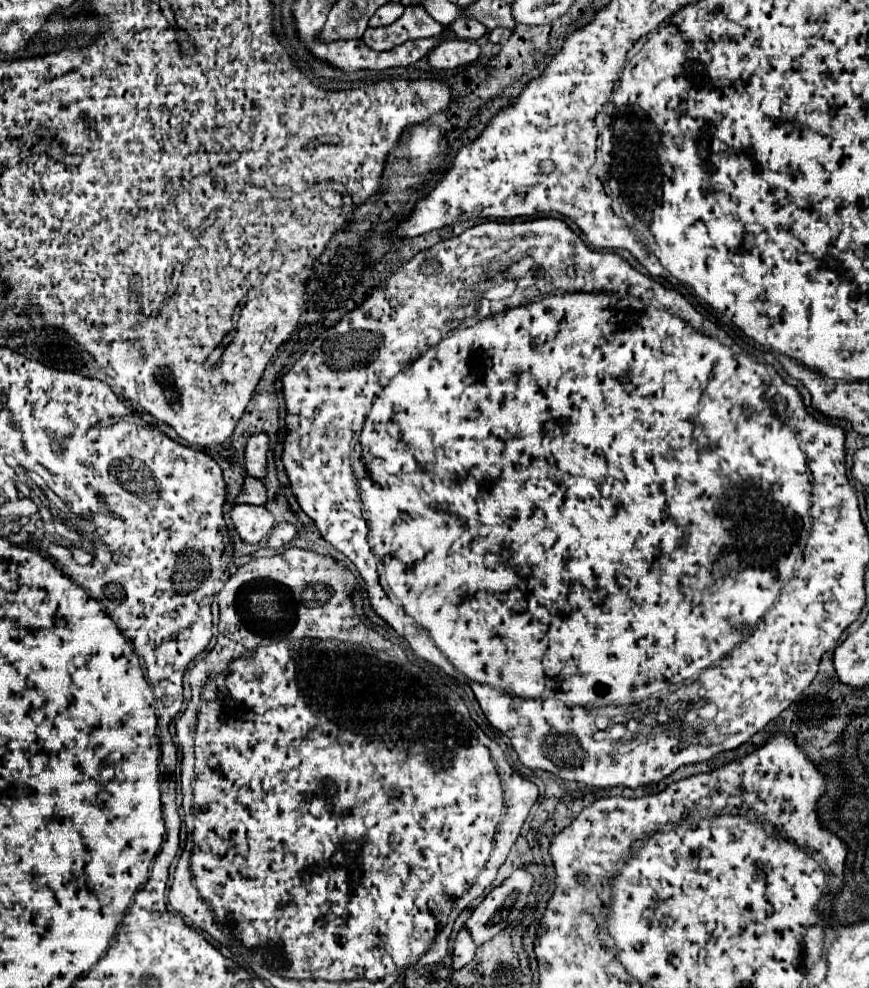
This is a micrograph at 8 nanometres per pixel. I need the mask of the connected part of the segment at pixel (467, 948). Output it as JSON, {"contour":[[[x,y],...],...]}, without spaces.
{"contour":[[[461,929],[453,941],[453,961],[451,967],[453,969],[461,969],[465,967],[473,957],[475,957],[475,943],[473,939],[469,939],[469,931]]]}

